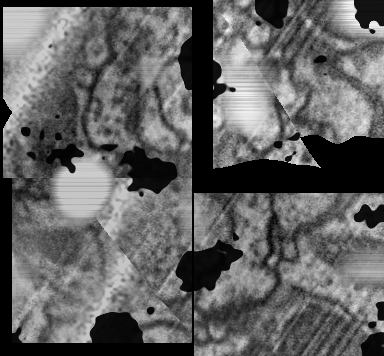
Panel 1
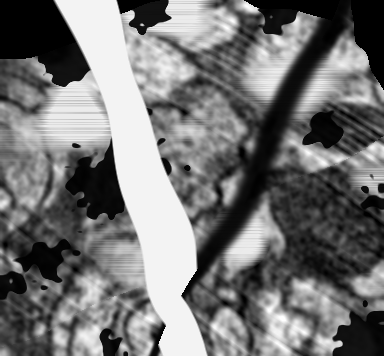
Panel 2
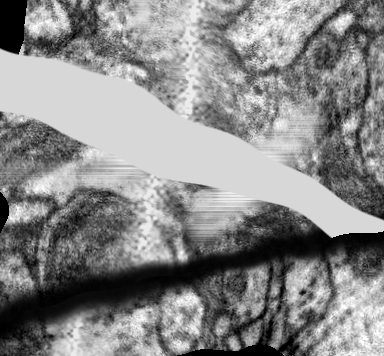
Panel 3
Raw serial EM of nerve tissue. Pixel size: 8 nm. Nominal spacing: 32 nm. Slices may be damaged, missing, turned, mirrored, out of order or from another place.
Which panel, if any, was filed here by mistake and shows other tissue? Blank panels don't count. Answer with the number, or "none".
none

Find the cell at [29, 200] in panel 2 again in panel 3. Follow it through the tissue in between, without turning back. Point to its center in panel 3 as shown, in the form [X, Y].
[383, 124]

